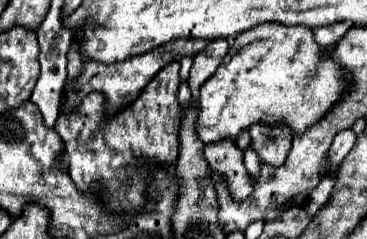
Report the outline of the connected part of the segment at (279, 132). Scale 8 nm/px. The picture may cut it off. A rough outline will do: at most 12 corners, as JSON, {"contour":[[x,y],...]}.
{"contour":[[287,124],[249,128],[261,162],[283,164],[293,132]]}

